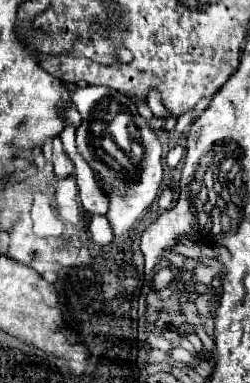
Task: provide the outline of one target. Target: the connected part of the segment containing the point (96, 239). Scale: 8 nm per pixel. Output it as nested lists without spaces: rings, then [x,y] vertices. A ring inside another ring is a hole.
[[[92,216],[88,232],[90,232],[90,238],[94,244],[106,246],[112,242],[112,228],[110,228],[106,216]]]

